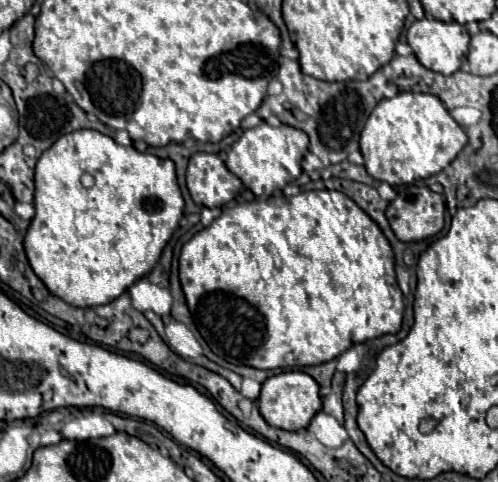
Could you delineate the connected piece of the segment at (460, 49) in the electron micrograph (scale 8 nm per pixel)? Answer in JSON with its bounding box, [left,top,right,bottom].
[408,19,470,75]

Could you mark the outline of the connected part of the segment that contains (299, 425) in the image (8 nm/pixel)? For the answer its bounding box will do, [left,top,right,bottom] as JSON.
[256,371,322,431]

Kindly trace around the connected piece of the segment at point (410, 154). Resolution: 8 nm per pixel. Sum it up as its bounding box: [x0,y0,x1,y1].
[360,93,468,187]

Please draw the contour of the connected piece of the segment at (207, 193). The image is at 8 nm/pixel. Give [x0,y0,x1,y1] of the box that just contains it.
[186,153,242,207]

